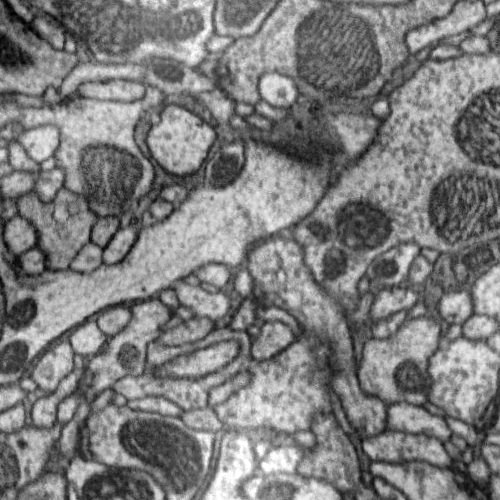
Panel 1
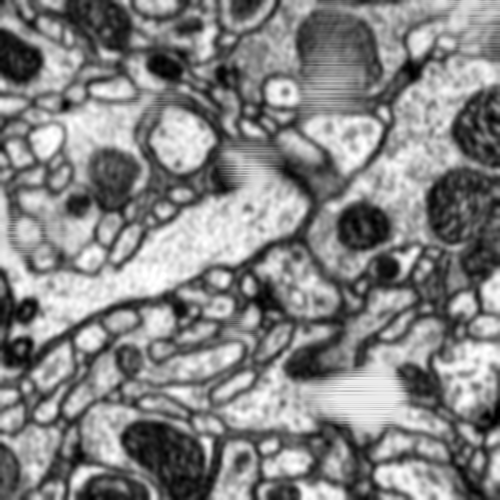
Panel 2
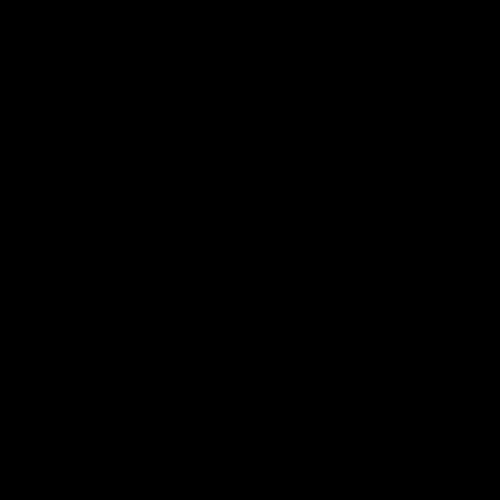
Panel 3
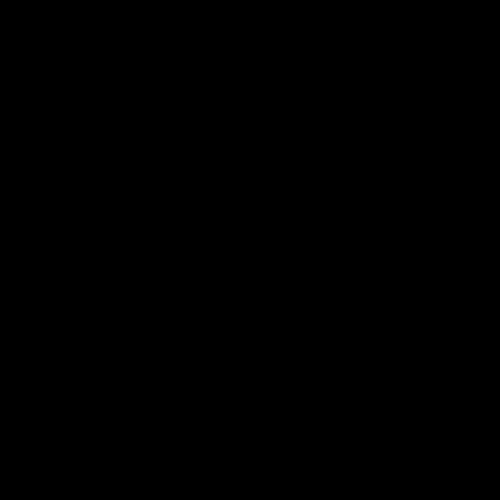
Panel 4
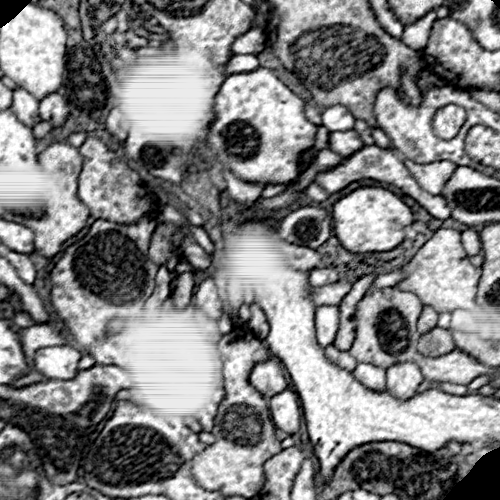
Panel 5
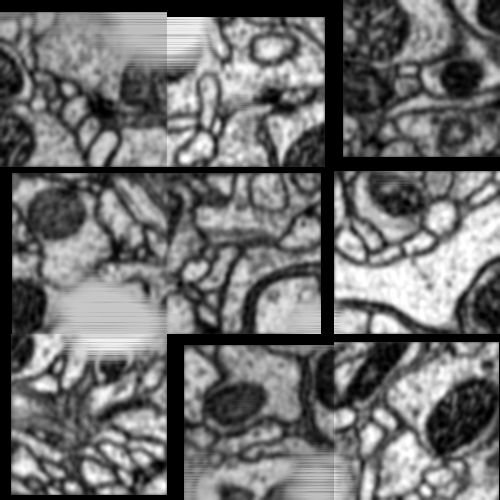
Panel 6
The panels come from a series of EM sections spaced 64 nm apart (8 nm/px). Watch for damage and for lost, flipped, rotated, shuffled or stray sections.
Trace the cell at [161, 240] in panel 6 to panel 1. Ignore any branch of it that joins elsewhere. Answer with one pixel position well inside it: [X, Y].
[11, 421]

